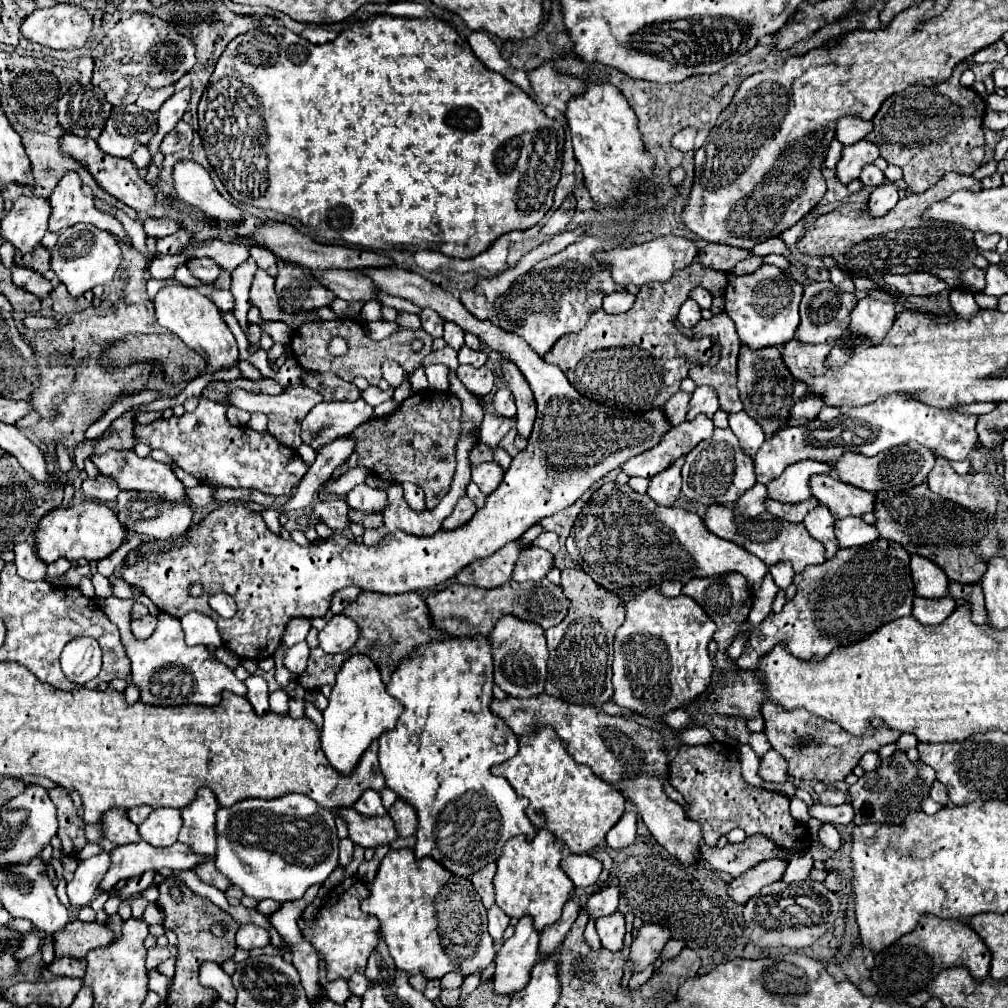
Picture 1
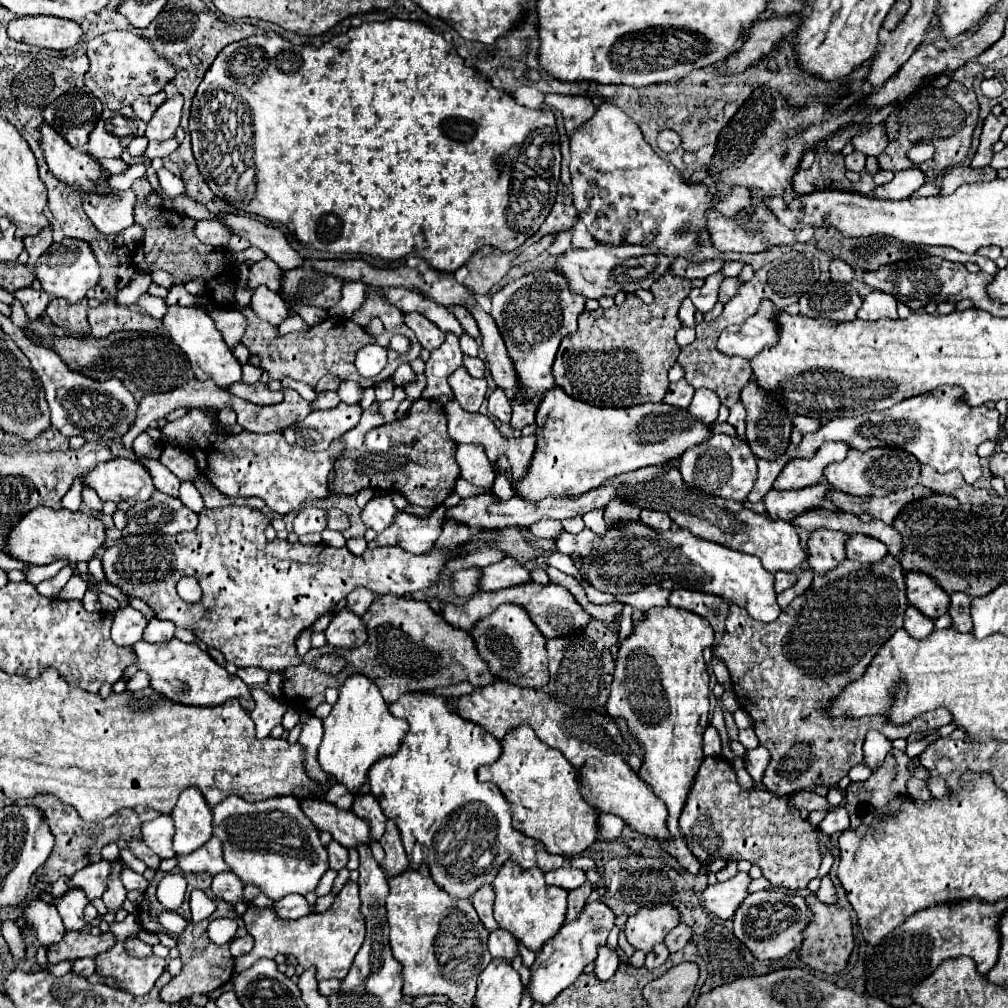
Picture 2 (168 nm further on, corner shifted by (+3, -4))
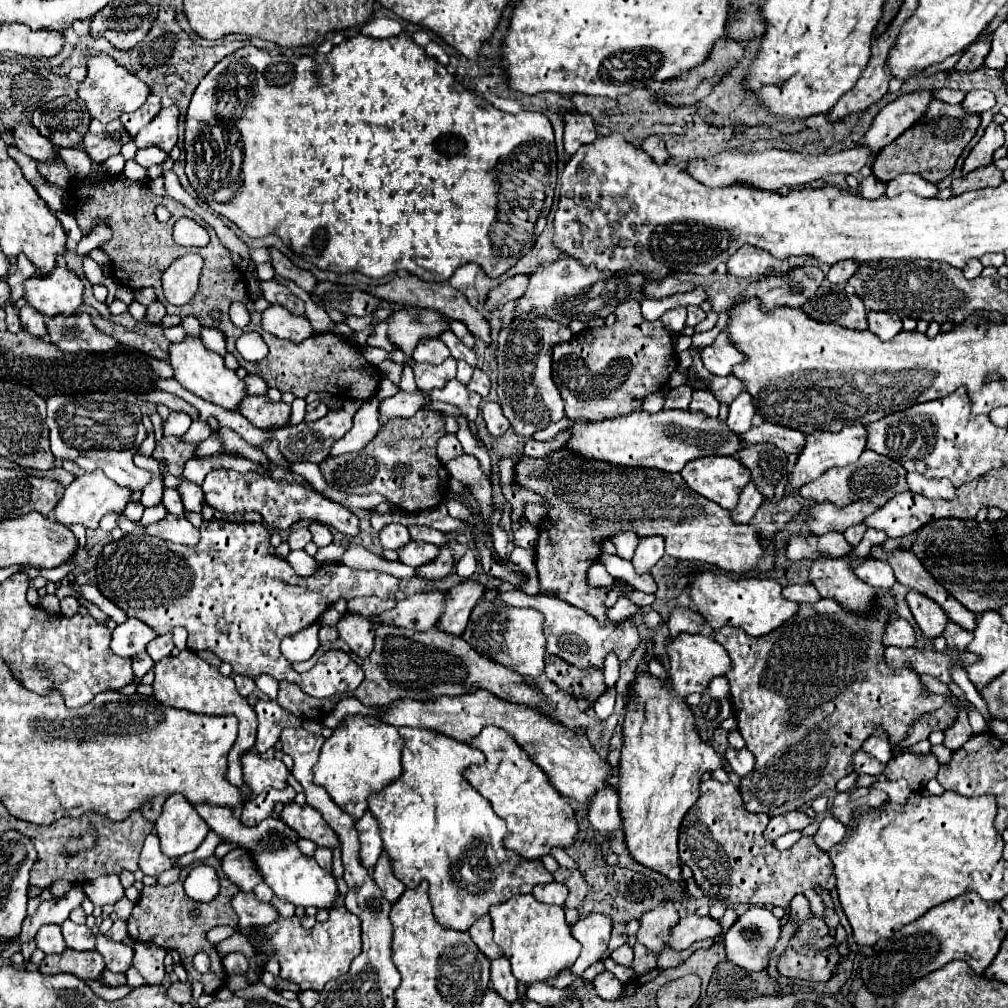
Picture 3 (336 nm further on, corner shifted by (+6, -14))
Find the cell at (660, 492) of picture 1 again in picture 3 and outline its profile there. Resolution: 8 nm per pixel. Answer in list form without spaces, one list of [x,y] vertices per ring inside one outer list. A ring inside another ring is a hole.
[[[658,536],[652,538],[638,538],[636,554],[632,558],[632,564],[638,574],[648,574],[652,566],[664,556],[664,542]]]

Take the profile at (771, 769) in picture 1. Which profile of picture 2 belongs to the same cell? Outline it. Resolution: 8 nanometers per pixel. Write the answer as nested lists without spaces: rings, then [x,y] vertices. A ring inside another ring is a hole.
[[[757,746],[753,750],[747,750],[745,756],[743,756],[743,764],[745,764],[745,770],[751,774],[751,778],[755,782],[759,782],[761,776],[763,776],[763,772],[765,772],[765,768],[767,768],[767,764],[769,764],[769,752],[767,752],[767,748]]]

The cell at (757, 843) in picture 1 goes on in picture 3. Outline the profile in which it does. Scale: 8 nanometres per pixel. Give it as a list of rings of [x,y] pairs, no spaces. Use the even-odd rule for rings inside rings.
[[[678,634],[678,638],[670,638],[666,640],[666,652],[670,660],[666,680],[650,672],[638,672],[630,684],[622,724],[618,794],[626,844],[634,860],[670,880],[680,880],[682,866],[676,848],[680,822],[699,798],[700,777],[706,770],[724,768],[726,764],[724,754],[702,742],[686,696],[704,692],[712,676],[726,674],[730,658],[716,640],[702,634]]]

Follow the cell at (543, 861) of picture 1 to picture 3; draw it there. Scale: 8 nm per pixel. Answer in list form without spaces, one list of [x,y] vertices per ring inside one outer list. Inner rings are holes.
[[[518,894],[498,906],[492,906],[490,918],[494,928],[494,942],[510,960],[516,980],[524,982],[526,986],[558,976],[580,954],[580,944],[570,934],[562,906],[540,904],[532,894]]]

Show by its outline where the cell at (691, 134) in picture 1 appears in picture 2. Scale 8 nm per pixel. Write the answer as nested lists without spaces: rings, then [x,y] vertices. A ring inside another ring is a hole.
[[[661,130],[659,136],[657,136],[657,146],[663,152],[673,152],[673,150],[677,150],[681,146],[681,138],[673,130]]]

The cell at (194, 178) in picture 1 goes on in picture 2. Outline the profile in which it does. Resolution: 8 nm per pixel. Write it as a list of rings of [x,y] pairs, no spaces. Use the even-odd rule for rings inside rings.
[[[223,214],[221,218],[231,228],[231,232],[239,234],[241,238],[249,240],[253,246],[261,248],[281,270],[287,272],[293,268],[301,268],[305,264],[305,260],[289,246],[287,238],[283,236],[283,232],[279,228],[251,220],[247,216]]]

